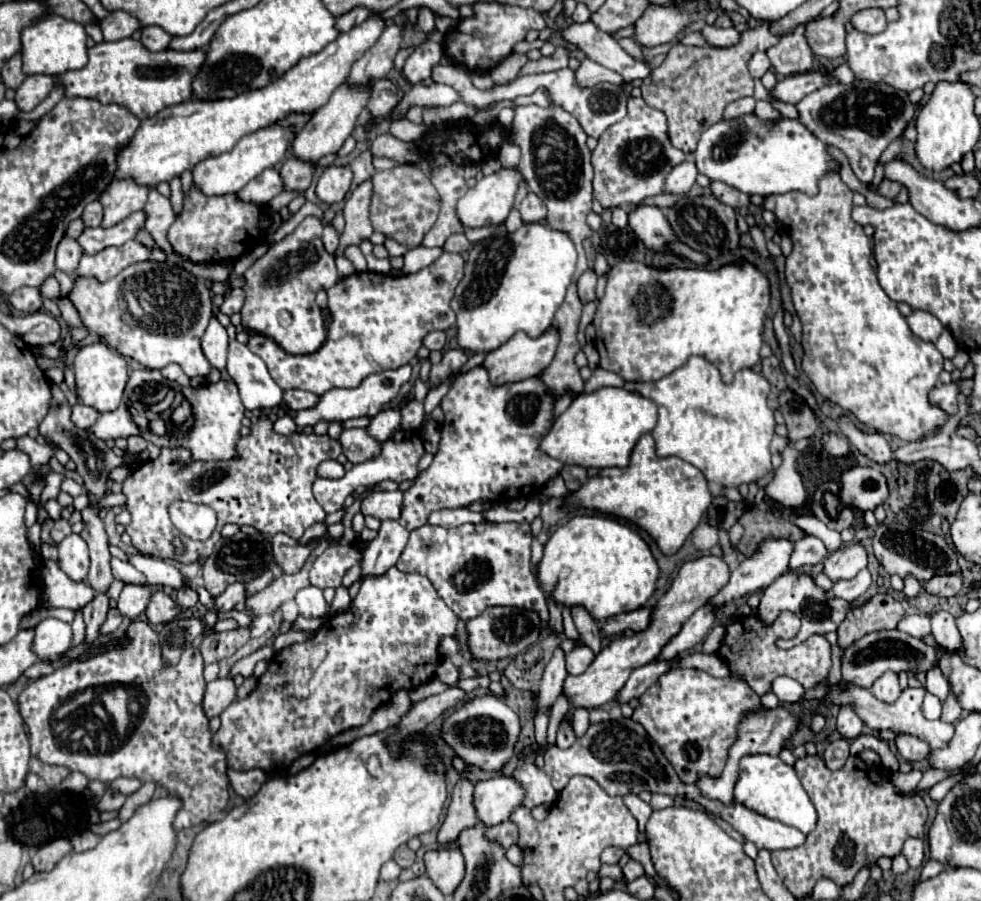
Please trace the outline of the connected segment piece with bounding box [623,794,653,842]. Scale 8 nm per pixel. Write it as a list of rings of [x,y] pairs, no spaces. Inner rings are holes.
[[[627,794],[627,796],[623,796],[623,802],[625,802],[625,806],[631,810],[631,814],[637,818],[637,822],[639,822],[639,842],[643,842],[645,840],[645,822],[649,820],[653,809],[647,802],[643,802],[639,796],[635,796],[635,794]]]

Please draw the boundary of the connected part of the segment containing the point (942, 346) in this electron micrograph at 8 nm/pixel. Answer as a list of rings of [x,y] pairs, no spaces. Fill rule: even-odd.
[[[945,328],[943,330],[943,334],[939,336],[939,340],[935,342],[935,346],[937,346],[937,350],[943,354],[943,358],[953,358],[955,356],[955,352],[957,352],[957,342],[955,342],[955,338],[953,338],[953,334]]]

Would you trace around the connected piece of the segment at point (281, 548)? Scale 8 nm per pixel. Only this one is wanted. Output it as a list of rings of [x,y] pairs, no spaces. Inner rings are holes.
[[[279,532],[279,534],[273,536],[271,544],[273,544],[273,558],[275,558],[277,566],[281,566],[283,572],[293,574],[293,572],[297,572],[305,564],[309,552],[313,550],[313,546],[317,542],[309,542],[307,546],[301,546],[291,536],[285,536],[283,532]]]

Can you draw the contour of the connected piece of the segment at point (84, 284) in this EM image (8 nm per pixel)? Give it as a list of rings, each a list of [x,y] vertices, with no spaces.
[[[137,262],[125,268],[121,274],[107,282],[99,282],[97,278],[75,278],[73,288],[69,292],[69,300],[77,308],[83,326],[89,332],[101,334],[103,340],[115,348],[119,354],[129,356],[137,362],[141,362],[145,368],[163,368],[171,362],[179,364],[183,372],[191,378],[205,378],[213,366],[205,358],[201,350],[201,336],[209,324],[209,318],[213,316],[213,302],[209,288],[201,278],[195,278],[191,272],[187,272],[181,266],[175,266],[171,262]]]

